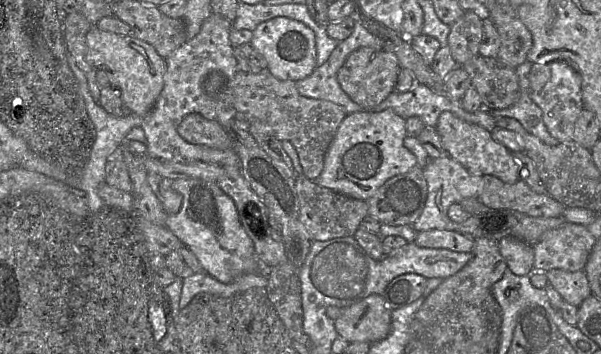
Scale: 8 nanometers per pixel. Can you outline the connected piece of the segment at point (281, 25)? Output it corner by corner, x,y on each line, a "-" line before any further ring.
275,17
260,23
253,31
252,47
267,62
267,69
277,79
297,82
312,74
317,67
314,32
302,22

